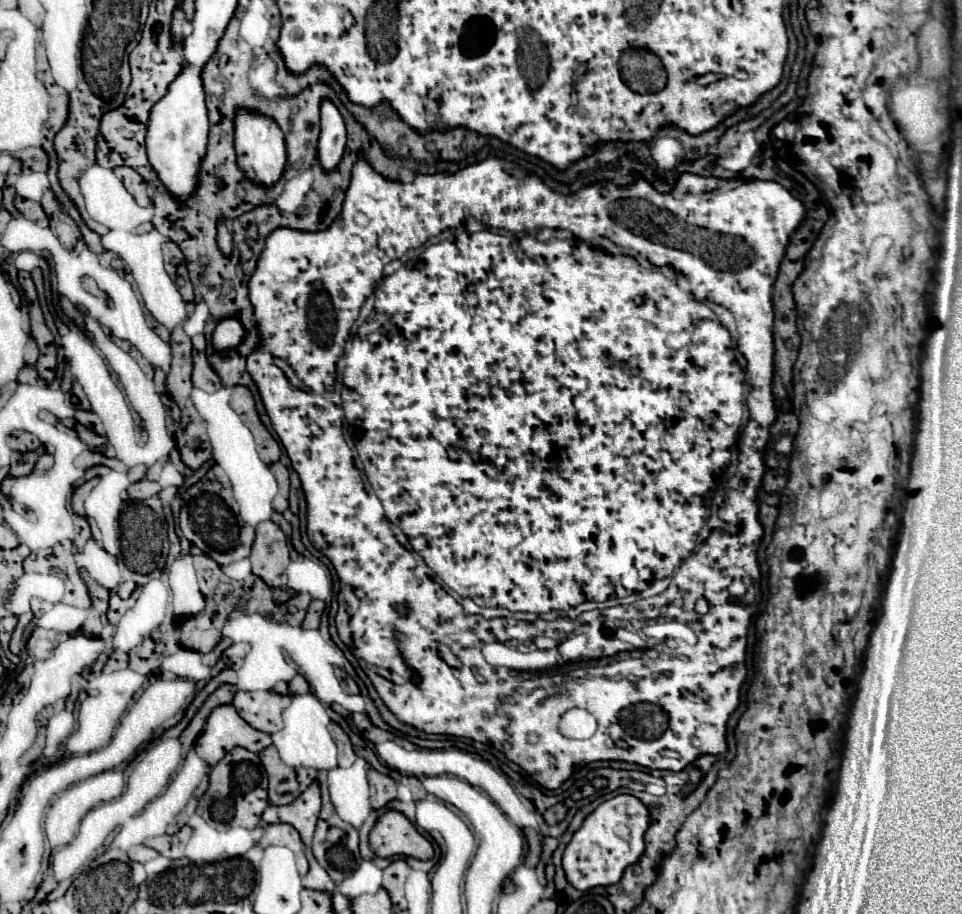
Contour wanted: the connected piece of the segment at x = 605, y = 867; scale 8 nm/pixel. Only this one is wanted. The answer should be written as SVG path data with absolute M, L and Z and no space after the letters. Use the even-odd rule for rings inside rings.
M615 796L595 808L591 812L581 828L573 834L571 842L567 844L563 852L563 870L569 880L569 884L577 890L589 890L595 886L609 886L617 884L625 872L627 866L639 860L645 844L643 834L649 826L649 810L633 796ZM625 824L629 828L629 838L621 838L615 834L615 826Z

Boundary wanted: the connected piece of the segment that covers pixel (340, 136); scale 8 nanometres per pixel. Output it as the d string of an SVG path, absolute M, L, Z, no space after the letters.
M331 102L321 104L321 138L319 138L319 164L325 172L333 172L343 160L345 152L345 122L339 114L339 110Z

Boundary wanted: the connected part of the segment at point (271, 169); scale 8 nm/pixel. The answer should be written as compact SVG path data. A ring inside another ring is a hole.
M239 110L237 118L235 118L235 152L237 152L239 168L243 168L245 178L251 180L253 184L271 188L283 176L285 162L287 162L283 132L271 118L253 114L249 110Z

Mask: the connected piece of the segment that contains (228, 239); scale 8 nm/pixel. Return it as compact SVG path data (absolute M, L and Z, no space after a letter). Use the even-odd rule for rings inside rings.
M221 220L219 224L219 234L217 234L217 244L219 244L219 250L223 252L223 256L231 256L233 252L233 236L229 234L227 226L225 226L225 220Z

